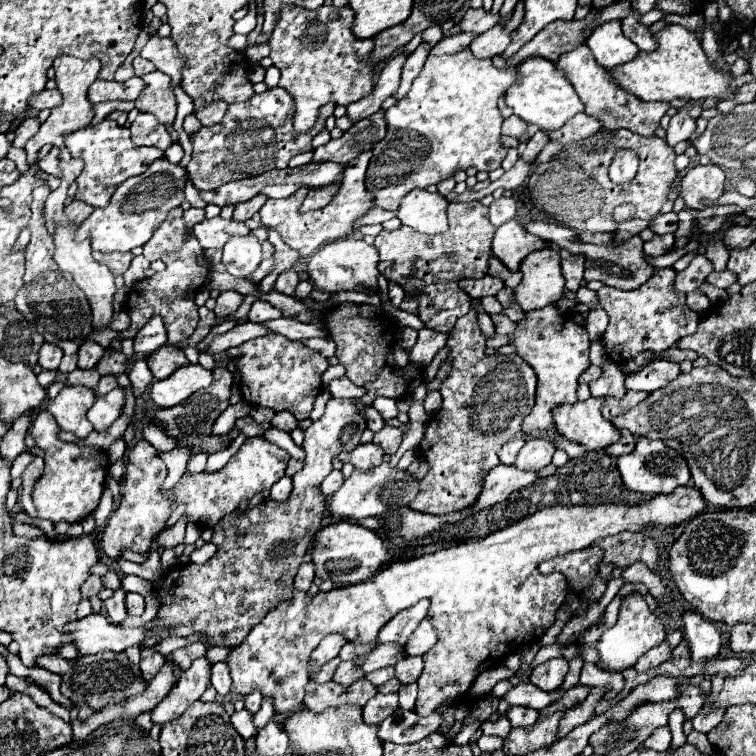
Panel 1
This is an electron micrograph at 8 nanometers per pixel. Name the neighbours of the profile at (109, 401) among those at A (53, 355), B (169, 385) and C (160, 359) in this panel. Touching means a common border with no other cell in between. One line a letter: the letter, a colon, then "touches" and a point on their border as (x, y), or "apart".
A: apart
B: apart
C: apart

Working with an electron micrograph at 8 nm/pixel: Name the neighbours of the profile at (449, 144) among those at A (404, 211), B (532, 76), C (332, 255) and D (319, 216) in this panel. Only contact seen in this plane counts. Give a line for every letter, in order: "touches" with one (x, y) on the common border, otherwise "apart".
A: touches (408, 193)
B: touches (515, 81)
C: apart
D: touches (364, 180)

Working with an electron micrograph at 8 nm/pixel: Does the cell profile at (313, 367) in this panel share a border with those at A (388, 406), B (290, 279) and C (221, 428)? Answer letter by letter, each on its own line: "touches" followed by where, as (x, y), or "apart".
A: apart
B: apart
C: touches (247, 402)

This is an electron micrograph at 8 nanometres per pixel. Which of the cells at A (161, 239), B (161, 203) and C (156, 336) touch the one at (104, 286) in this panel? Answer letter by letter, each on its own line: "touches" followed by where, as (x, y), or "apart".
A: apart
B: touches (82, 240)
C: apart

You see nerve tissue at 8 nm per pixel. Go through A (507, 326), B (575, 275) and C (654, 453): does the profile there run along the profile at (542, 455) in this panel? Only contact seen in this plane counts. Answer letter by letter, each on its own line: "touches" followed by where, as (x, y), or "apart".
A: apart
B: apart
C: apart

